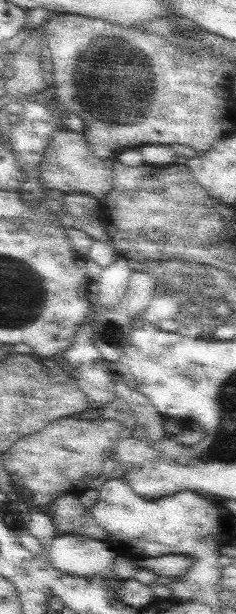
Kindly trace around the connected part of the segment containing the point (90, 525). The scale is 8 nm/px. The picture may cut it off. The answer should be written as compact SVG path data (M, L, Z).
M62 492L50 502L50 507L57 536L77 534L107 541L108 533L96 522L91 512L84 508L79 494Z

